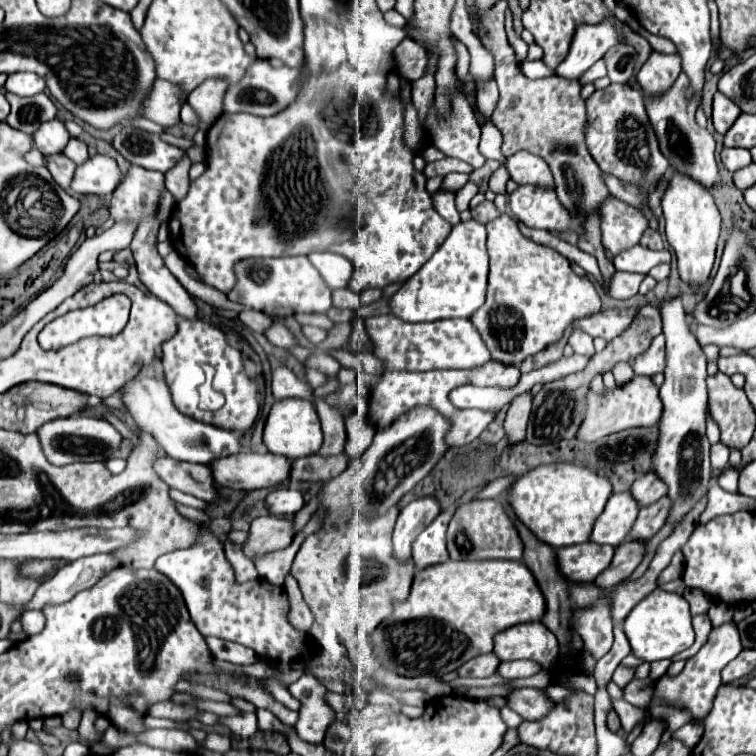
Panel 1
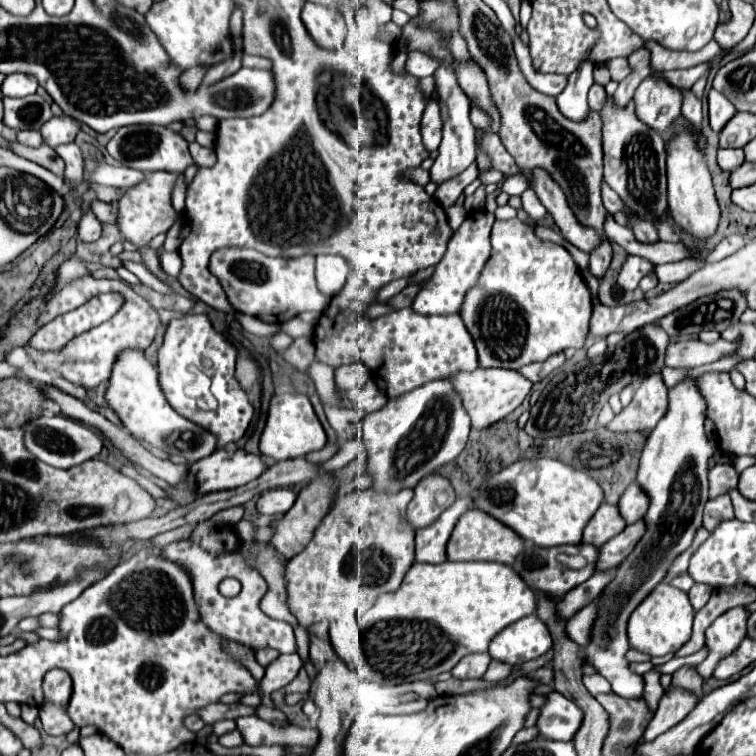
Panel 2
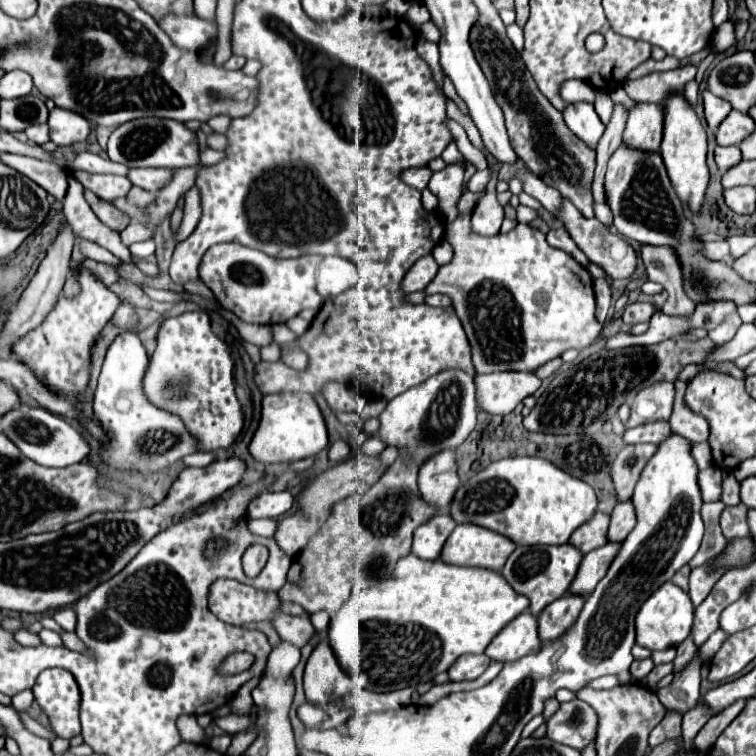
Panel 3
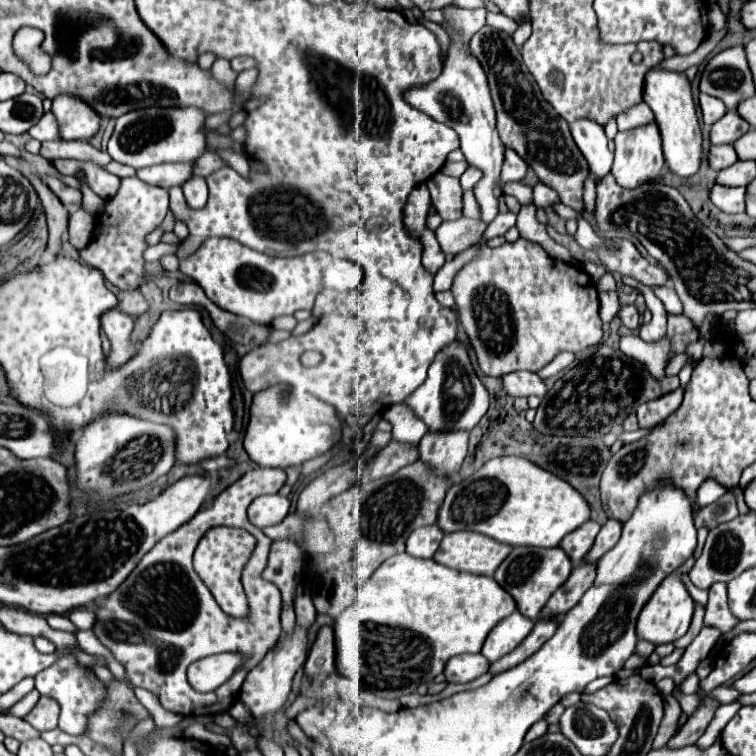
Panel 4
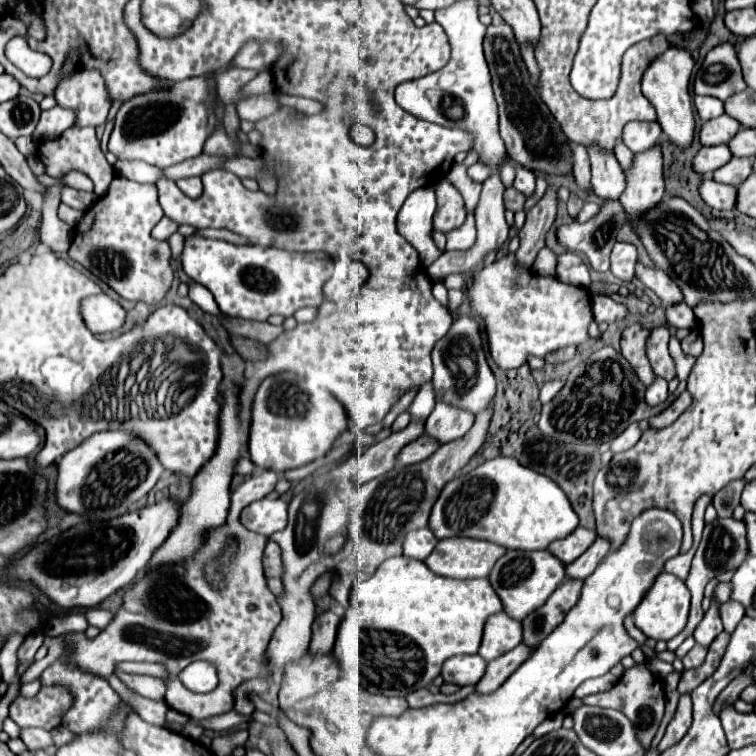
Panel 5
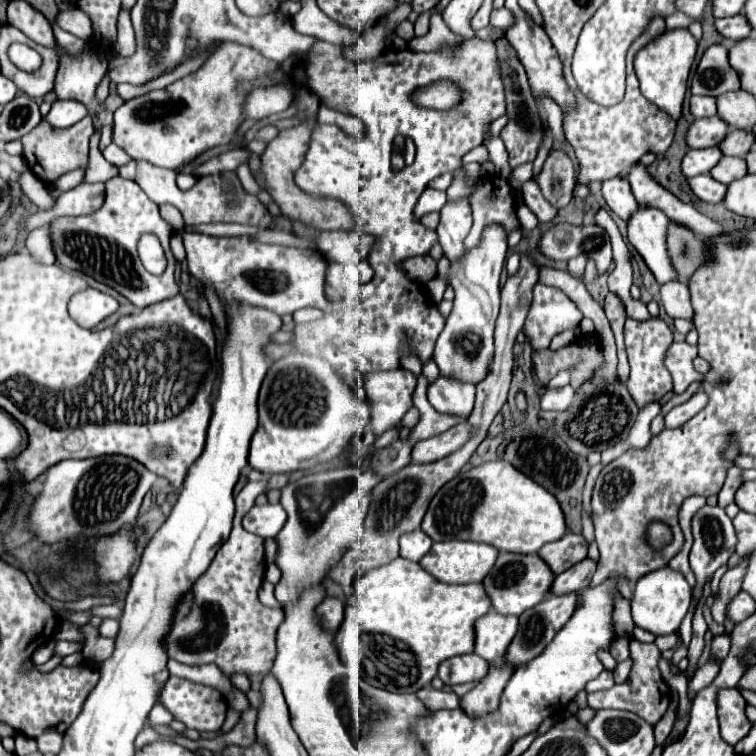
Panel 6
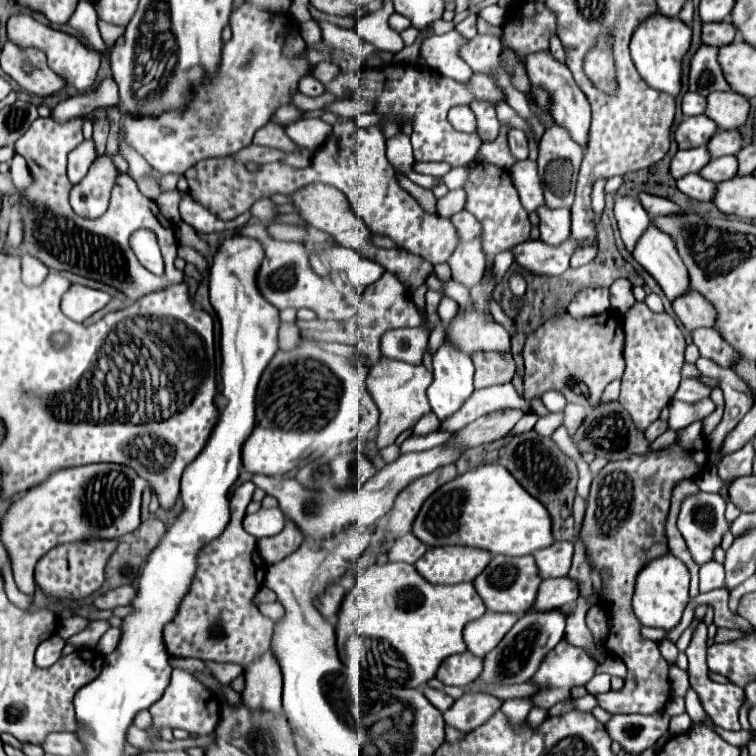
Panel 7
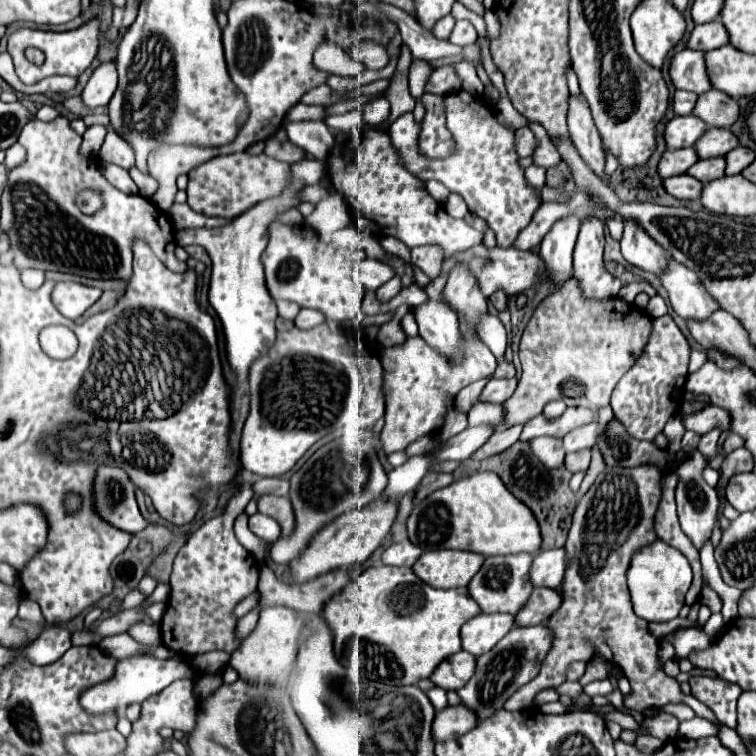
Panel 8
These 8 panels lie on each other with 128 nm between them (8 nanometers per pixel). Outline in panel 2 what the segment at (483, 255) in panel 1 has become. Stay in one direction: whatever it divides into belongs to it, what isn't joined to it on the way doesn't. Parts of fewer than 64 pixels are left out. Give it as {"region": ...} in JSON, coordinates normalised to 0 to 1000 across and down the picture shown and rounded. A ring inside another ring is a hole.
{"region":[[[643,278],[622,280],[611,299],[598,310],[593,320],[593,331],[587,341],[579,347],[571,368],[561,376],[561,381],[548,394],[545,407],[556,415],[603,415],[608,413],[608,402],[614,397],[614,389],[628,378],[635,365],[635,357],[640,354],[646,339],[648,339],[648,304],[653,296],[653,283]]]}

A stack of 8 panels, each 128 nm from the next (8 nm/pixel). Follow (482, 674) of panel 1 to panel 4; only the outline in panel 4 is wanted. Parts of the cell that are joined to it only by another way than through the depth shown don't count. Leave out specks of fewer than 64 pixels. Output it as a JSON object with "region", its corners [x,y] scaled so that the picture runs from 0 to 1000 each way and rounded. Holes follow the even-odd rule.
{"region":[[[608,865],[593,873],[587,884],[590,902],[601,905],[616,905],[622,899],[630,899],[632,894],[646,889],[646,873],[638,865]]]}

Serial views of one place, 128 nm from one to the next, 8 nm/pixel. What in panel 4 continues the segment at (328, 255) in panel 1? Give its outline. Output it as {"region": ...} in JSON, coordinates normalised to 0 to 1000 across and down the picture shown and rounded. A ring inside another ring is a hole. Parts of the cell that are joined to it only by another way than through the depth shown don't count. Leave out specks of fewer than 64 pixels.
{"region":[[[442,344],[426,365],[429,381],[444,381],[444,384],[466,384],[474,381],[481,370],[481,357],[471,347],[460,344]]]}

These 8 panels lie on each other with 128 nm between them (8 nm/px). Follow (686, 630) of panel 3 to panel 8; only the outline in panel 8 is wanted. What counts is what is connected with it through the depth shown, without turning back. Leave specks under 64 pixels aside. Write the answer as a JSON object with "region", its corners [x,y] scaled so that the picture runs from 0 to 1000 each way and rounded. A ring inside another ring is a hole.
{"region":[[[868,714],[841,728],[841,735],[836,735],[828,762],[839,810],[854,823],[884,823],[894,817],[899,804],[905,802],[905,788],[915,770],[915,751],[897,725]]]}

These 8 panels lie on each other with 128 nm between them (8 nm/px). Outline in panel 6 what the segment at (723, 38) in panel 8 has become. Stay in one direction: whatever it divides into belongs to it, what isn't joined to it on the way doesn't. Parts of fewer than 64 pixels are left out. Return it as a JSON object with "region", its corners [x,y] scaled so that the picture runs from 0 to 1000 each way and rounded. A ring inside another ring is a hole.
{"region":[[[981,19],[968,21],[968,24],[952,24],[952,26],[944,29],[944,37],[950,40],[950,45],[955,50],[963,50],[968,56],[976,56],[981,50],[989,50],[992,42],[995,42],[992,32],[987,29],[987,24]]]}

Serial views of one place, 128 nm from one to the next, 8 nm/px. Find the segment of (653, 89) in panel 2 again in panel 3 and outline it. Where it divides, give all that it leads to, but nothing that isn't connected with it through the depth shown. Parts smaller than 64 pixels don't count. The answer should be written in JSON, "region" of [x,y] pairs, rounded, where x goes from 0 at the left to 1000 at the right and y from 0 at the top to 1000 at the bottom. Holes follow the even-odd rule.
{"region":[[[841,138],[833,146],[823,188],[833,198],[870,201],[876,188],[876,140],[873,138]]]}

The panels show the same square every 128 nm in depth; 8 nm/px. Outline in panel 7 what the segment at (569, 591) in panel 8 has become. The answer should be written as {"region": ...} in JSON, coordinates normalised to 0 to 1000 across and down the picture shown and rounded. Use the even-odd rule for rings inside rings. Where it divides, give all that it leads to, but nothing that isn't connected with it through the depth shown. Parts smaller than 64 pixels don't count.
{"region":[[[921,558],[897,571],[894,587],[873,598],[804,611],[783,635],[775,680],[765,709],[772,717],[780,749],[791,759],[804,757],[804,765],[796,767],[796,780],[791,786],[794,796],[802,799],[804,812],[804,844],[799,857],[807,868],[820,870],[831,884],[823,913],[787,919],[791,933],[807,944],[865,944],[873,942],[886,923],[884,876],[876,870],[868,849],[849,844],[849,825],[839,815],[833,794],[847,751],[852,751],[854,743],[884,733],[878,688],[884,683],[892,640],[902,632],[918,632],[931,619],[934,608],[937,595],[929,577],[929,558]]]}

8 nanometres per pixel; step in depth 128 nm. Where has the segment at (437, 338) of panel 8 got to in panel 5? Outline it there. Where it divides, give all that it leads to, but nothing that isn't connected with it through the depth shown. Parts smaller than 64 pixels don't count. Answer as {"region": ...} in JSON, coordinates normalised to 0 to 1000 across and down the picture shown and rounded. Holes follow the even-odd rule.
{"region":[[[577,526],[577,540],[571,542],[563,558],[563,574],[582,582],[582,587],[590,587],[614,577],[614,571],[619,571],[624,561],[627,561],[624,545]]]}

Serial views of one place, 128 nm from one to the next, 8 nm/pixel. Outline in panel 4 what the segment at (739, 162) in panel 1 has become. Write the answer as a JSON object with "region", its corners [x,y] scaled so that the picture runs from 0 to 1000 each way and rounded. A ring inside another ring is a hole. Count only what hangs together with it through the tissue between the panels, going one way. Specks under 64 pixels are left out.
{"region":[[[960,190],[960,193],[942,193],[939,201],[937,201],[937,217],[939,217],[939,222],[947,225],[947,228],[955,225],[955,222],[968,220],[974,212],[976,212],[974,198],[971,198],[971,193],[966,193],[966,190]]]}

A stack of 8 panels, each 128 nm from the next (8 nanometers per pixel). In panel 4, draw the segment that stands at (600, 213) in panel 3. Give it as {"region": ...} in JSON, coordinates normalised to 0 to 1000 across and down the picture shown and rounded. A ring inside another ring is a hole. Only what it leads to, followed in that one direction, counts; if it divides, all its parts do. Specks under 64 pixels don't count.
{"region":[[[778,233],[772,238],[772,259],[770,262],[772,262],[772,278],[778,283],[783,283],[786,280],[786,267],[788,267],[788,238],[783,233]]]}

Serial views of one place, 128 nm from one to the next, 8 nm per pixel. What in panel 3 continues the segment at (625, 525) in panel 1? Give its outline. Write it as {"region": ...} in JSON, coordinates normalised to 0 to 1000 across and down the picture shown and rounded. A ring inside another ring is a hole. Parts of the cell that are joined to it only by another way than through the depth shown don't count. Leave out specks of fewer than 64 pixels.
{"region":[[[788,677],[778,693],[770,693],[759,706],[757,714],[751,714],[757,722],[762,722],[770,733],[778,733],[794,722],[802,720],[802,701],[804,701],[807,683]]]}

